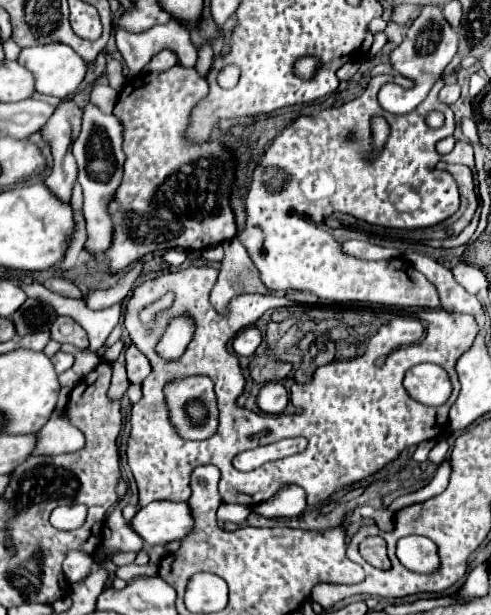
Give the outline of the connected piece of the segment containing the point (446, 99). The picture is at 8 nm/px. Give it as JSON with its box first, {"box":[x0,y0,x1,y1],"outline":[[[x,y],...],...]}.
{"box":[439,83,461,105],"outline":[[[453,83],[453,85],[445,85],[445,87],[441,89],[439,99],[441,99],[443,103],[451,105],[451,103],[455,103],[455,101],[459,99],[459,95],[461,95],[461,87],[459,87],[457,83]]]}

